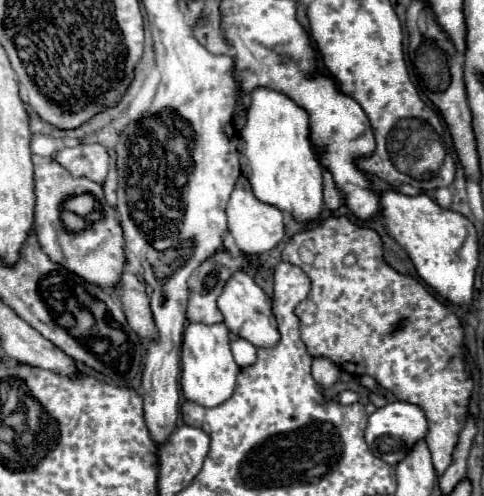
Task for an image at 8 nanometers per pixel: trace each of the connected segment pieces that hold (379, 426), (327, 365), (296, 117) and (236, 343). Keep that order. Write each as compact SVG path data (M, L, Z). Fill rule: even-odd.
M391 402L379 408L375 414L369 416L369 424L365 428L365 442L373 456L385 460L391 466L397 466L411 452L411 448L425 436L427 436L425 414L419 406L409 402Z
M313 358L313 378L319 386L333 386L339 380L341 370L329 358Z
M269 88L253 90L247 124L239 132L239 156L241 172L261 202L289 212L301 224L319 218L323 210L323 170L309 140L309 114L291 98Z
M237 338L231 342L231 352L233 352L233 358L239 368L249 366L257 359L256 347L243 338Z

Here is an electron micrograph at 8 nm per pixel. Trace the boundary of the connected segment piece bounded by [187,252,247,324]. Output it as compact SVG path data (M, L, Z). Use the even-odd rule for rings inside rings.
M219 252L207 258L189 278L187 320L203 324L223 322L217 298L223 292L227 278L245 264L247 260L243 256L231 256L229 252Z

